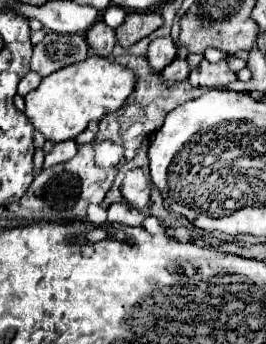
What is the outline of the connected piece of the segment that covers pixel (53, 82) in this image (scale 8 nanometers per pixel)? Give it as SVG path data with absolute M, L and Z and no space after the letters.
M90 54L82 62L70 64L64 70L56 70L54 74L46 76L42 84L24 98L26 116L34 128L46 136L46 140L52 140L54 144L72 140L82 130L86 130L90 122L98 122L106 114L120 110L126 98L134 92L134 86L136 76L130 68L116 64L110 58Z

